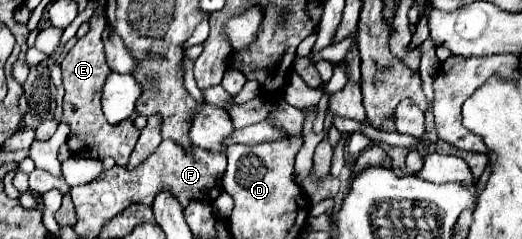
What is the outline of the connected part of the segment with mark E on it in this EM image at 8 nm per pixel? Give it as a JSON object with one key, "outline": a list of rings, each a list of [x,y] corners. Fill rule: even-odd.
{"outline":[[[93,17],[89,20],[90,30],[81,37],[75,47],[69,49],[67,57],[61,63],[61,75],[65,85],[65,99],[63,99],[63,121],[71,125],[71,135],[67,139],[75,157],[91,157],[91,159],[105,159],[113,157],[117,165],[127,165],[129,155],[139,139],[139,129],[131,121],[123,121],[117,127],[109,125],[103,111],[101,111],[101,87],[111,73],[105,63],[105,51],[101,33],[107,27],[105,17]]]}

